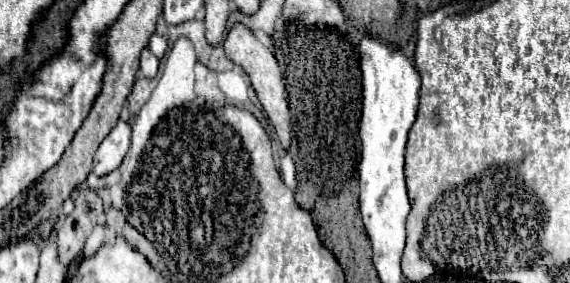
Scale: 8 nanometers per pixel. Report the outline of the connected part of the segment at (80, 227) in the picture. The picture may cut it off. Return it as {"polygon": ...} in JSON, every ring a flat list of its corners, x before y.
{"polygon":[[80,187,78,195,74,195,74,211,66,217,62,229,58,231,58,251,60,261,70,265,84,247,86,237,98,225,102,209,100,195,90,187]]}

